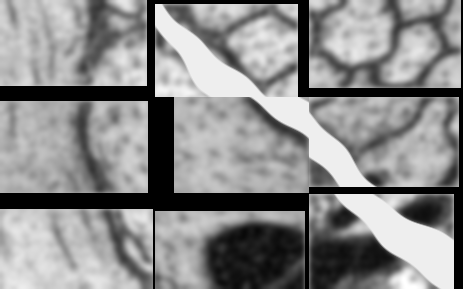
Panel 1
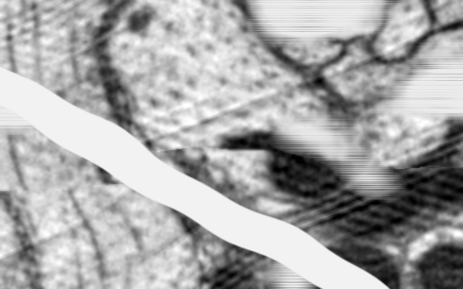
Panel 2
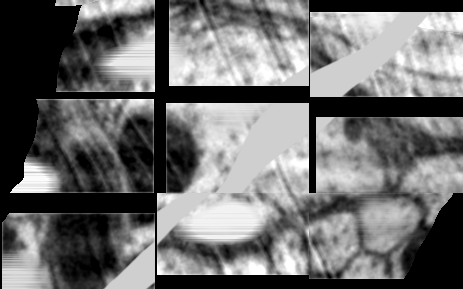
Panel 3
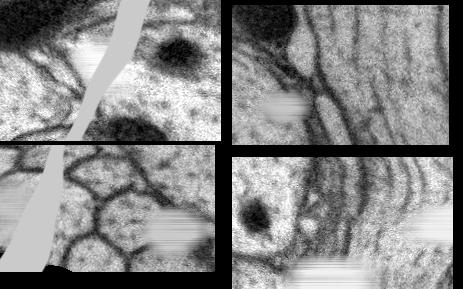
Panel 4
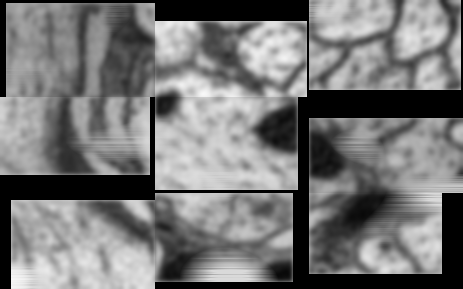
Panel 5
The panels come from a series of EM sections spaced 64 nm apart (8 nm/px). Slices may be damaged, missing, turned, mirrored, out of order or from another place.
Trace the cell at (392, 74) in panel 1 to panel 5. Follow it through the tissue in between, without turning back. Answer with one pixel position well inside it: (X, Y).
(424, 24)

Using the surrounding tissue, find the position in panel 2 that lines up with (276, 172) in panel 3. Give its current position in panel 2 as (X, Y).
(229, 80)

